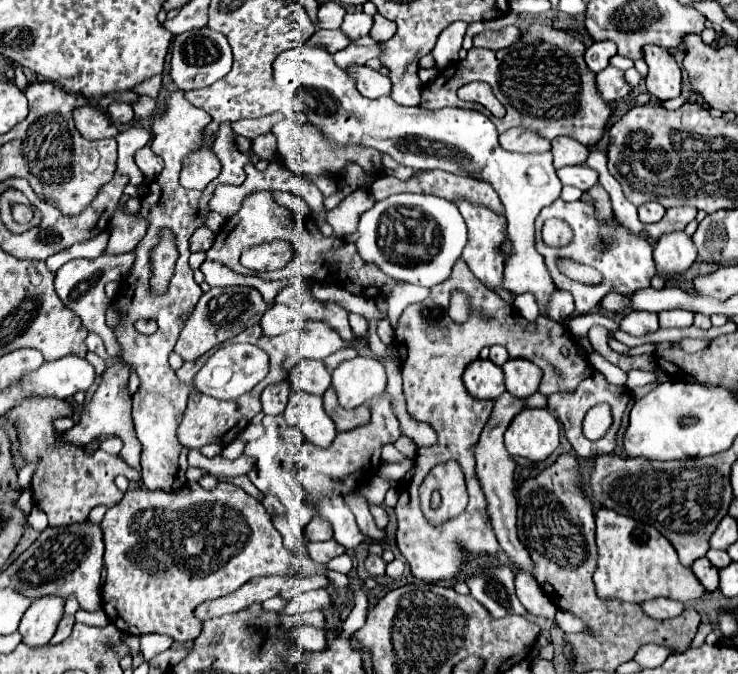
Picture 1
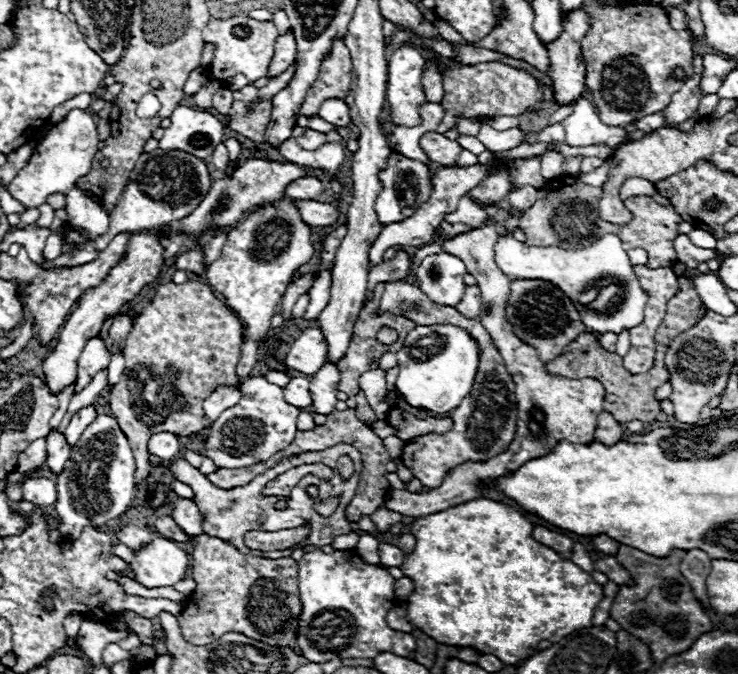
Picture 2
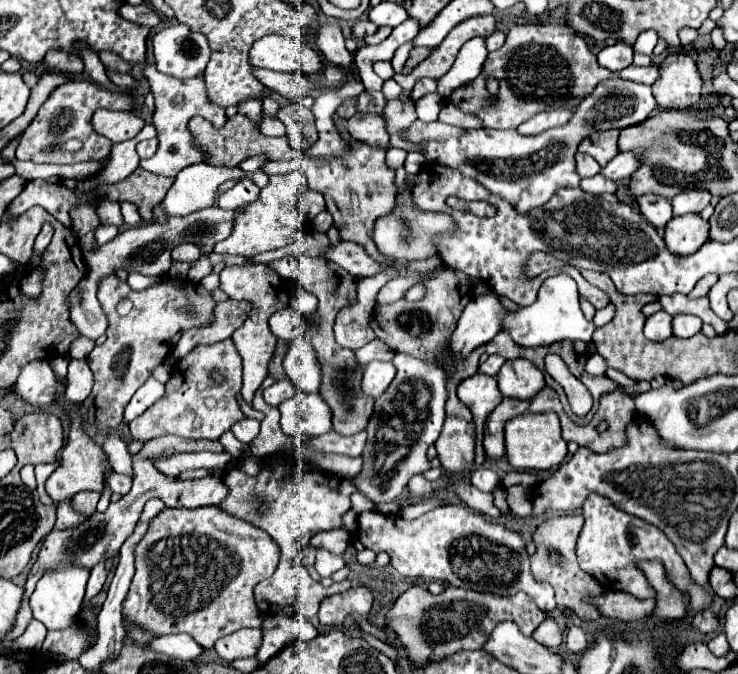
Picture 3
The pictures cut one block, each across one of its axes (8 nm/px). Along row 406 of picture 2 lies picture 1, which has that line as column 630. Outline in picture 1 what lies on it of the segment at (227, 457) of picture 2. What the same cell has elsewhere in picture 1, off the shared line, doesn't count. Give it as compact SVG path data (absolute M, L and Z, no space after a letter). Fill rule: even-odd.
M558 198L552 206L548 206L548 208L544 208L540 212L540 216L536 220L536 228L540 230L542 224L548 218L560 218L566 224L570 224L572 232L574 232L574 238L564 248L550 248L550 246L546 246L540 240L540 234L538 234L538 238L536 238L536 250L544 256L544 262L548 266L548 272L550 272L556 288L572 292L572 296L576 300L576 312L578 314L588 314L590 310L594 310L608 292L620 292L620 294L630 296L632 292L650 288L650 280L656 276L656 264L654 264L654 258L652 258L652 246L650 246L650 242L648 242L646 236L636 236L636 234L628 232L616 220L612 220L608 224L600 224L600 220L596 220L594 206L588 204L588 202L584 202L584 200L564 202L562 198ZM568 212L574 212L574 216L570 216L570 220L568 220ZM556 258L572 258L572 260L576 260L580 264L590 262L592 268L596 268L596 270L600 270L604 274L604 282L600 286L584 286L580 282L574 282L574 280L566 278L564 274L560 274L560 270L556 266Z

